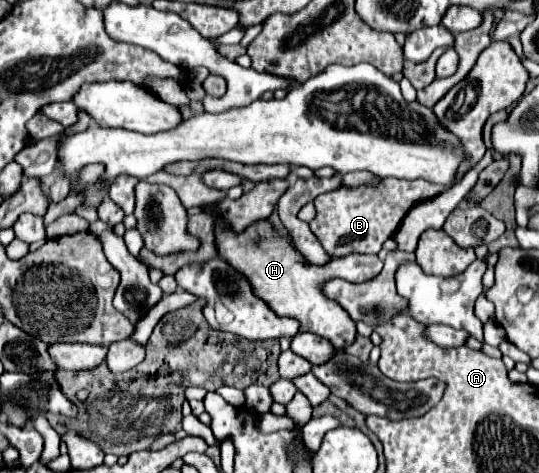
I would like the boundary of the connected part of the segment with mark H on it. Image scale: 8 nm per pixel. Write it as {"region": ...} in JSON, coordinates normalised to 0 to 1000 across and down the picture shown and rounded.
{"region":[[[473,467],[462,476],[451,493],[432,497],[421,488],[410,471],[403,471],[403,526],[414,548],[425,548],[440,573],[455,577],[477,619],[514,666],[521,670],[540,670],[555,679],[555,700],[577,700],[607,721],[618,725],[625,738],[640,738],[659,725],[662,696],[659,679],[647,670],[640,653],[633,653],[625,641],[610,636],[599,628],[592,615],[596,598],[614,590],[614,586],[633,586],[633,590],[692,590],[696,581],[707,577],[711,552],[699,539],[681,539],[681,535],[651,535],[640,543],[618,543],[610,560],[588,564],[573,560],[558,535],[536,518],[532,505],[518,501],[495,467]]]}

